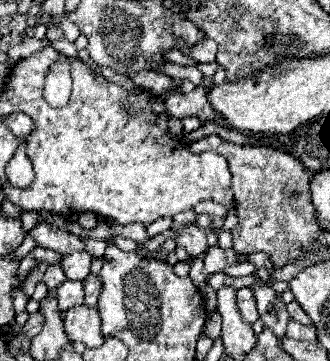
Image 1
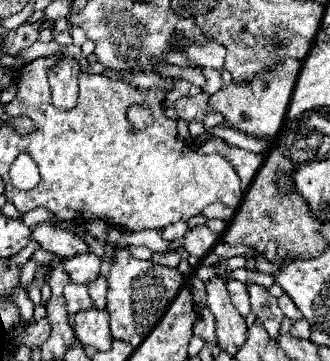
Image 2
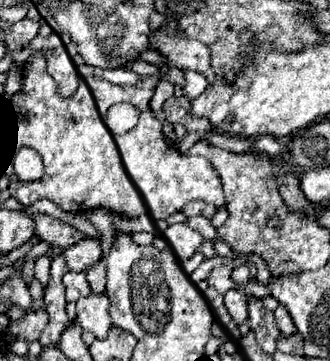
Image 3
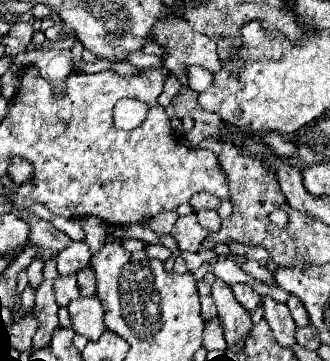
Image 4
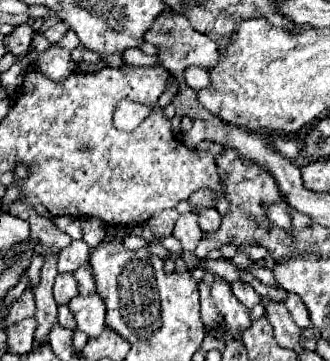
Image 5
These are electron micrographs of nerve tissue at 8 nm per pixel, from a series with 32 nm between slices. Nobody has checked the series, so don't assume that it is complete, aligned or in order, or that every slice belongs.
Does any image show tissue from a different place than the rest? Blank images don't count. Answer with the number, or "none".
none

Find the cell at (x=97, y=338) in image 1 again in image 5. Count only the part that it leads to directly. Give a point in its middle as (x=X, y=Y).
(x=89, y=311)

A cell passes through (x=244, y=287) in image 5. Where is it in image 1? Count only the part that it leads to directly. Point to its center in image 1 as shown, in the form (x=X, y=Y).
(x=246, y=304)

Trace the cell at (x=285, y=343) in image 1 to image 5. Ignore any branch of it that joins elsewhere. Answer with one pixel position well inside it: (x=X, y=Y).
(x=310, y=360)

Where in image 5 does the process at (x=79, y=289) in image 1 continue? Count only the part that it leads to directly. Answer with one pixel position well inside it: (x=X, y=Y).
(x=65, y=289)

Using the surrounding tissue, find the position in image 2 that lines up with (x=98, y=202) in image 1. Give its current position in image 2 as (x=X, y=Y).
(x=108, y=208)

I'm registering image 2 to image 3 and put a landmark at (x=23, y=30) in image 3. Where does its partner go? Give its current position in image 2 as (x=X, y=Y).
(x=23, y=36)

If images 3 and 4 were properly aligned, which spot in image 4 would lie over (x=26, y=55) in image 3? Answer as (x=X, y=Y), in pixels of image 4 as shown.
(x=20, y=59)

